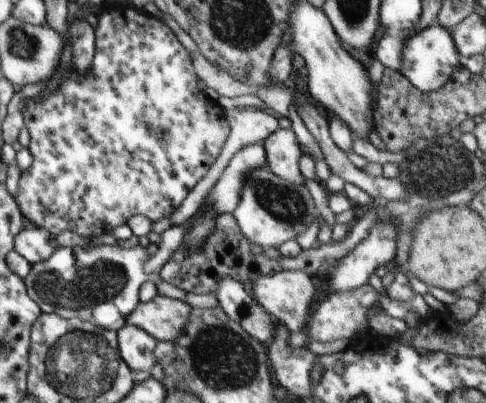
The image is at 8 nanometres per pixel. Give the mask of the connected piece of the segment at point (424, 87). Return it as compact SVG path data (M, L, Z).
M442 26L427 27L407 39L399 72L421 92L436 91L451 78L462 57L457 52L451 31Z

